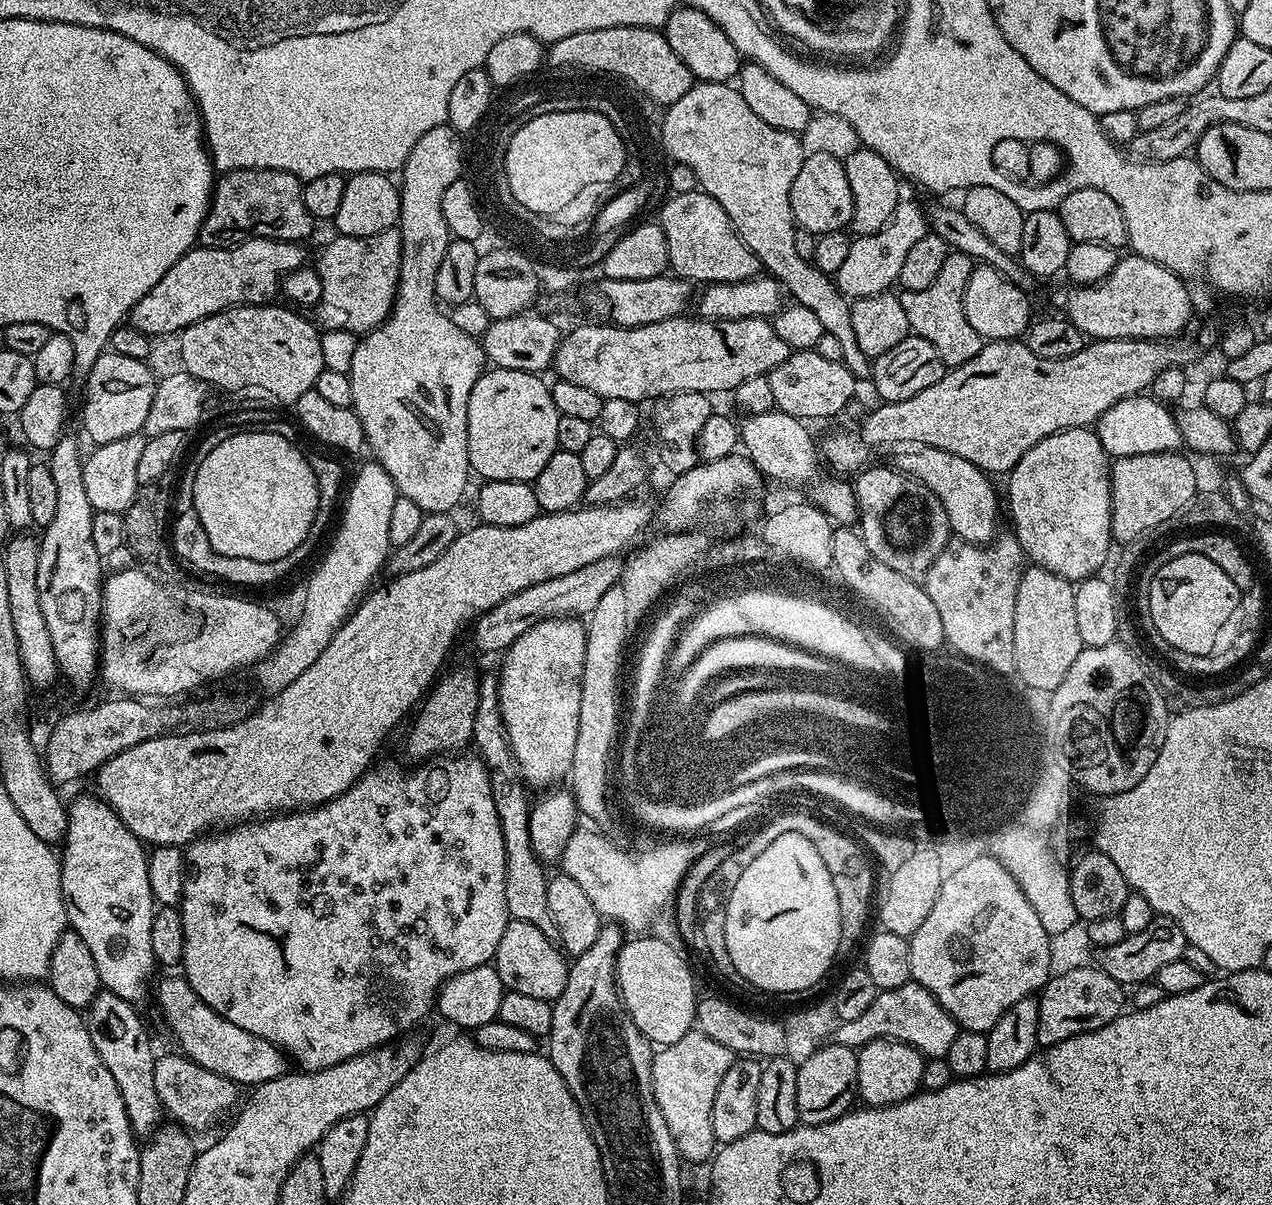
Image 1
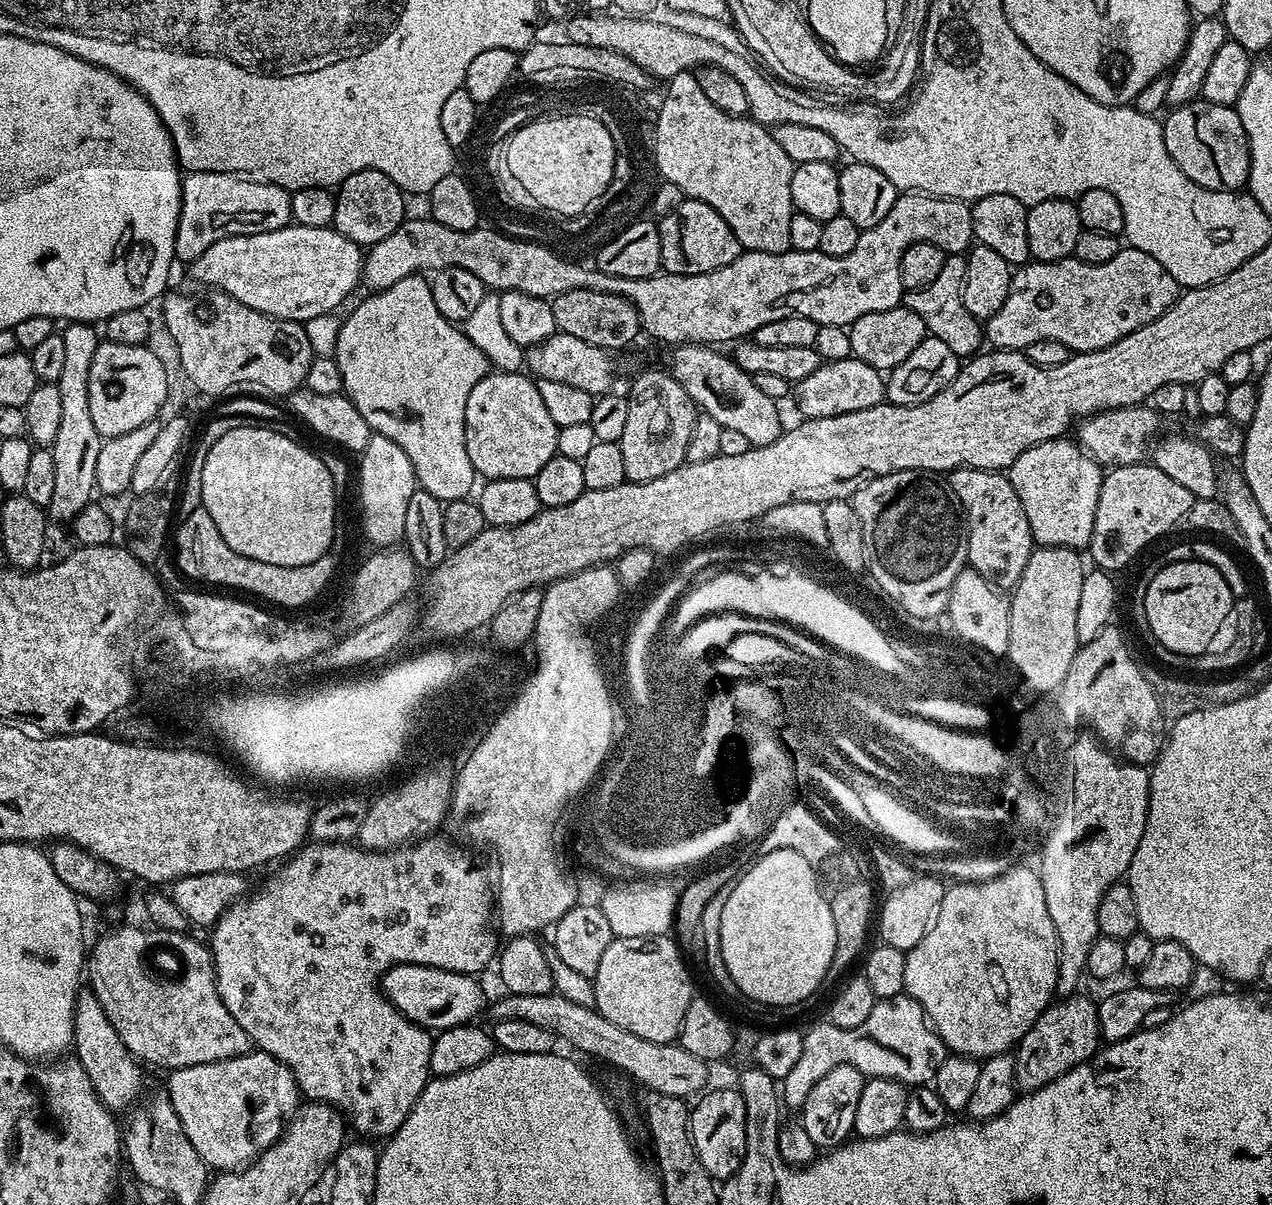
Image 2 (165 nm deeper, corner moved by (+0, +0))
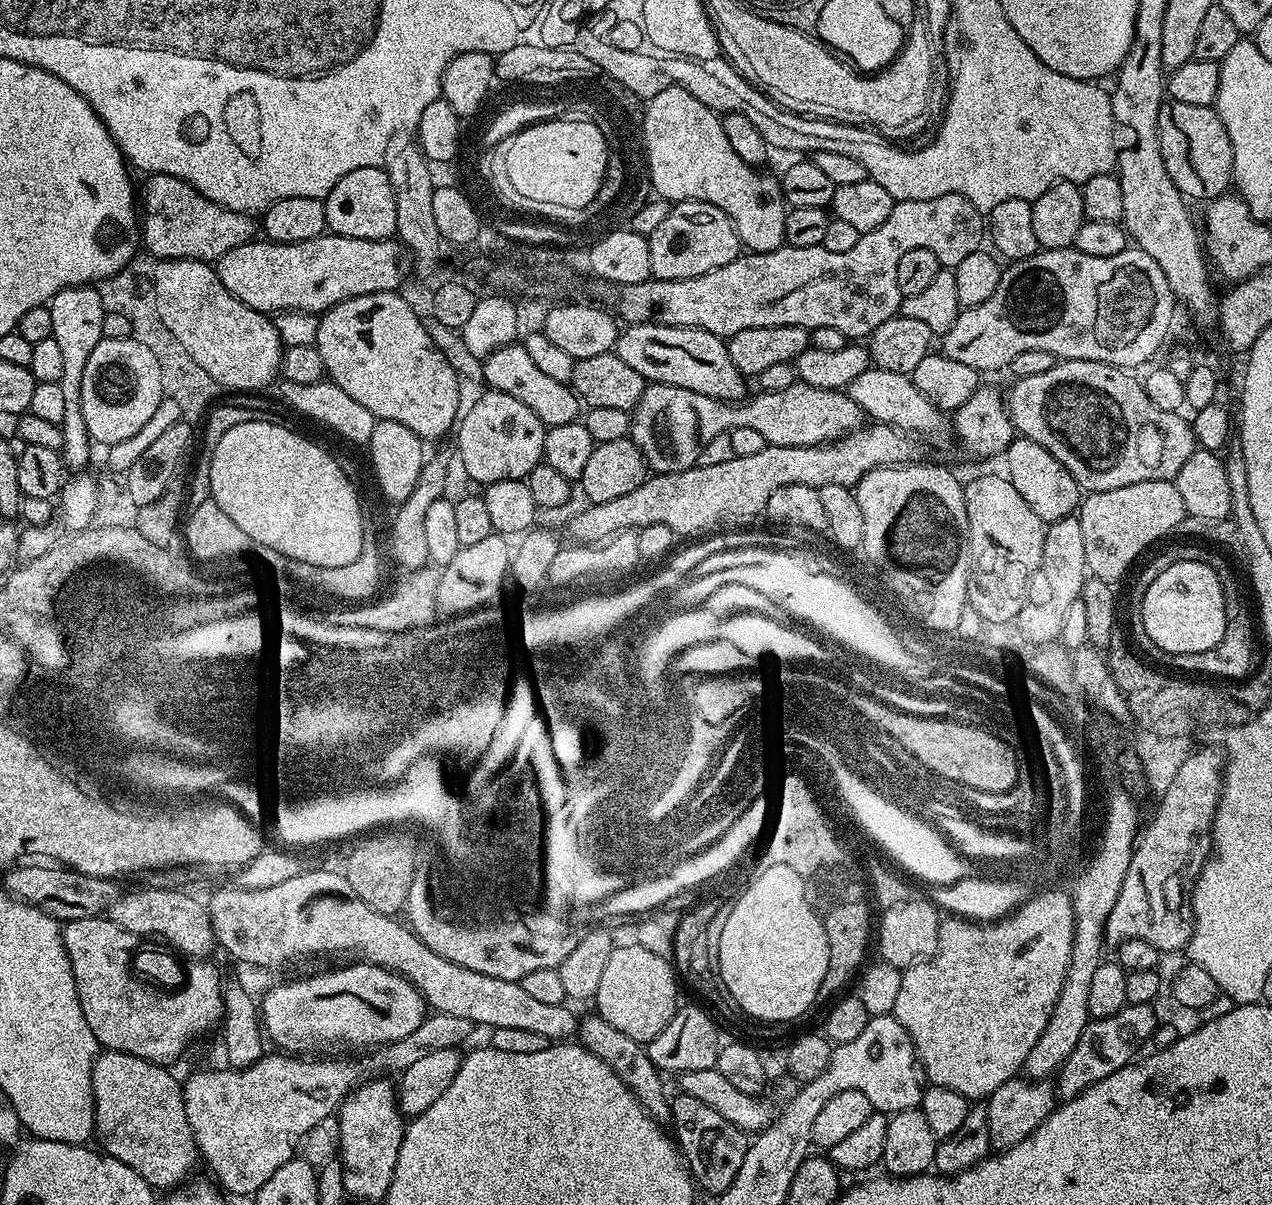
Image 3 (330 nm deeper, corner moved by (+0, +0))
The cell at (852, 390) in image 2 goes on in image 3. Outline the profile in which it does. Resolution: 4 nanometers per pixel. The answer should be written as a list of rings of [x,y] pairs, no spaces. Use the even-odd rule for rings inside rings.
[[[870,366],[848,384],[846,391],[850,399],[864,411],[869,421],[888,424],[892,428],[899,428],[900,431],[909,434],[925,432],[932,440],[942,439],[947,432],[949,435],[949,417],[935,408],[926,398],[926,394],[918,390],[918,386],[914,386],[911,375]]]

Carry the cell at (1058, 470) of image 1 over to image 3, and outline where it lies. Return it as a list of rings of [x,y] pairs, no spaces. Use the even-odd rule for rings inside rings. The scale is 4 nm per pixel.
[[[1023,438],[1013,439],[1002,454],[1002,461],[1008,469],[1006,475],[1008,481],[1022,494],[1022,499],[1026,501],[1026,506],[1038,514],[1045,522],[1061,520],[1067,516],[1073,515],[1077,511],[1078,505],[1082,499],[1082,490],[1074,482],[1070,470],[1050,454],[1050,450],[1042,450],[1038,442],[1030,442]]]

